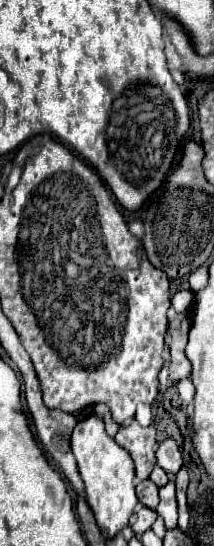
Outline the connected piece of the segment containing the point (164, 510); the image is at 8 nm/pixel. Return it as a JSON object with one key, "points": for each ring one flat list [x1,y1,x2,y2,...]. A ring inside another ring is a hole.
{"points":[[172,480,160,488,160,504,156,506,156,512,158,512,158,516,164,518,166,530,176,528,178,510,176,510,176,494,174,494,174,482]]}

